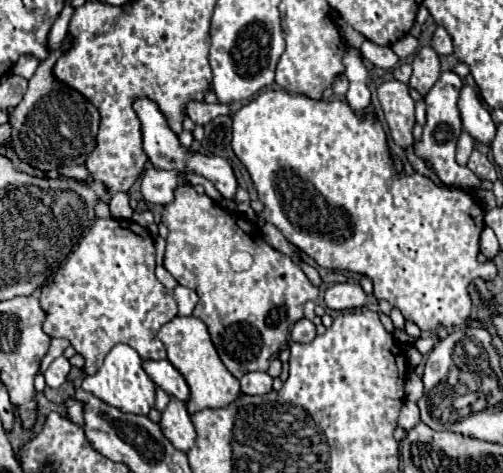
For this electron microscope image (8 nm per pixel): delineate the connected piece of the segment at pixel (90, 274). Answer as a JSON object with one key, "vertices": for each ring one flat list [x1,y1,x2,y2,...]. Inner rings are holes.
{"vertices":[[118,218,94,220,78,248,70,252,66,264,40,288,40,306,46,312,42,330,52,338,66,338,74,346,74,350,84,358,84,374,96,374,104,356,120,342,132,346,142,360,164,360,164,344,156,334,162,324,170,322,178,314,178,308,172,290,156,280,154,268,154,242,144,226]]}

